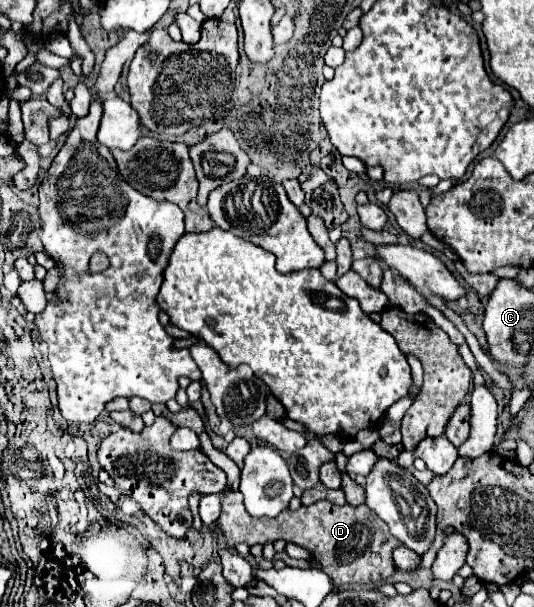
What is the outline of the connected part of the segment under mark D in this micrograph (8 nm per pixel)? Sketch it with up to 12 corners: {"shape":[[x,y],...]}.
{"shape":[[227,492],[211,536],[293,542],[335,590],[395,574],[401,542],[365,504],[253,518]]}

